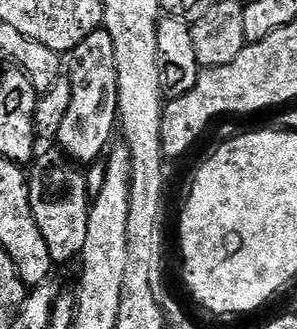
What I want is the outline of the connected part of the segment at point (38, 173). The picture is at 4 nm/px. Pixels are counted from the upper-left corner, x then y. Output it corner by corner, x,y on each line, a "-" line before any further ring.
53,148
42,154
35,159
31,167
32,174
30,170
28,178
32,215
38,224
38,232
42,232
42,240
46,240
46,248
50,248
53,263
72,262
75,258
77,261
86,248
86,228
90,209
88,179
79,165
66,160
63,150

